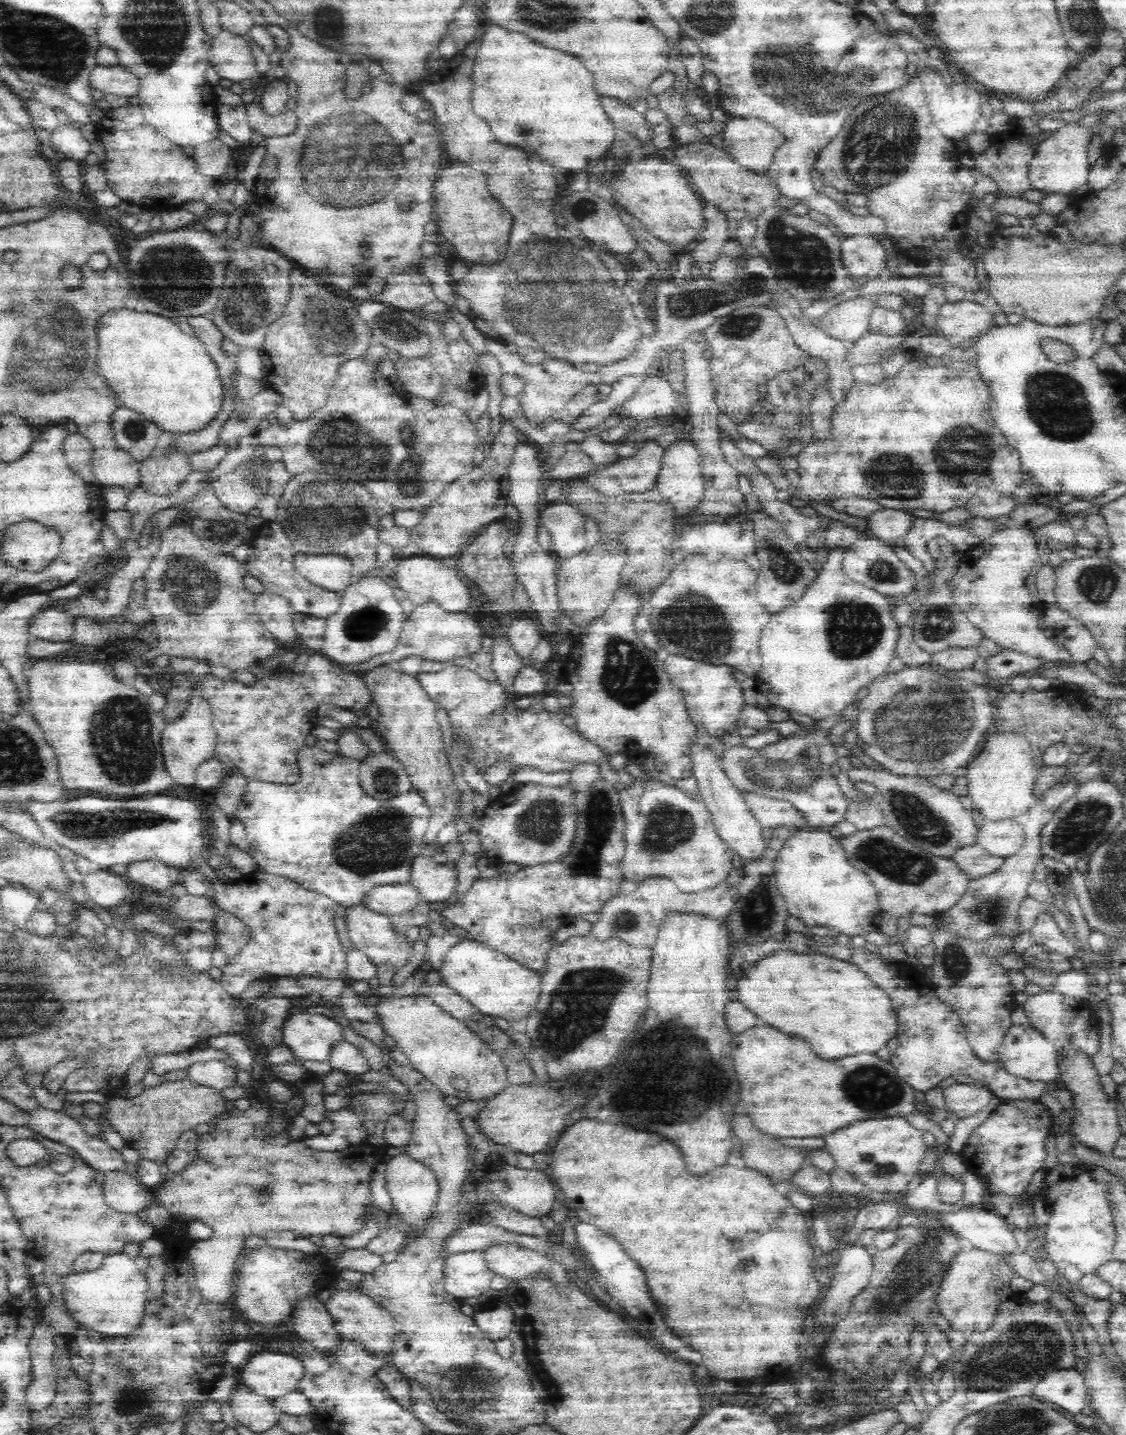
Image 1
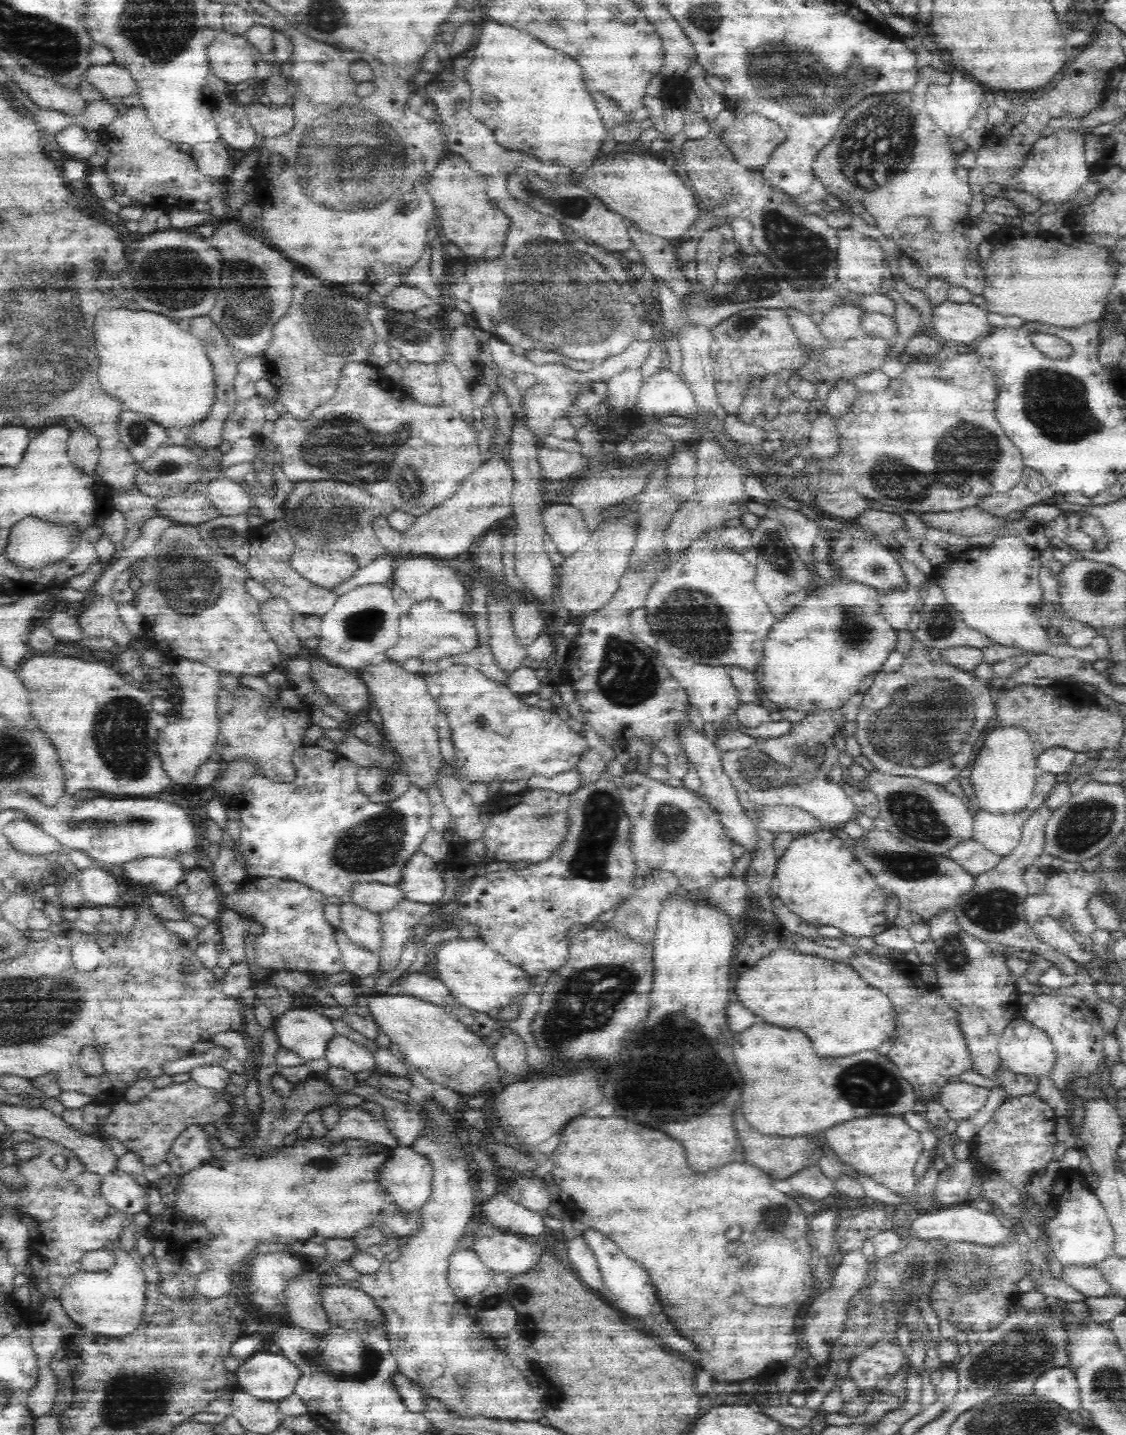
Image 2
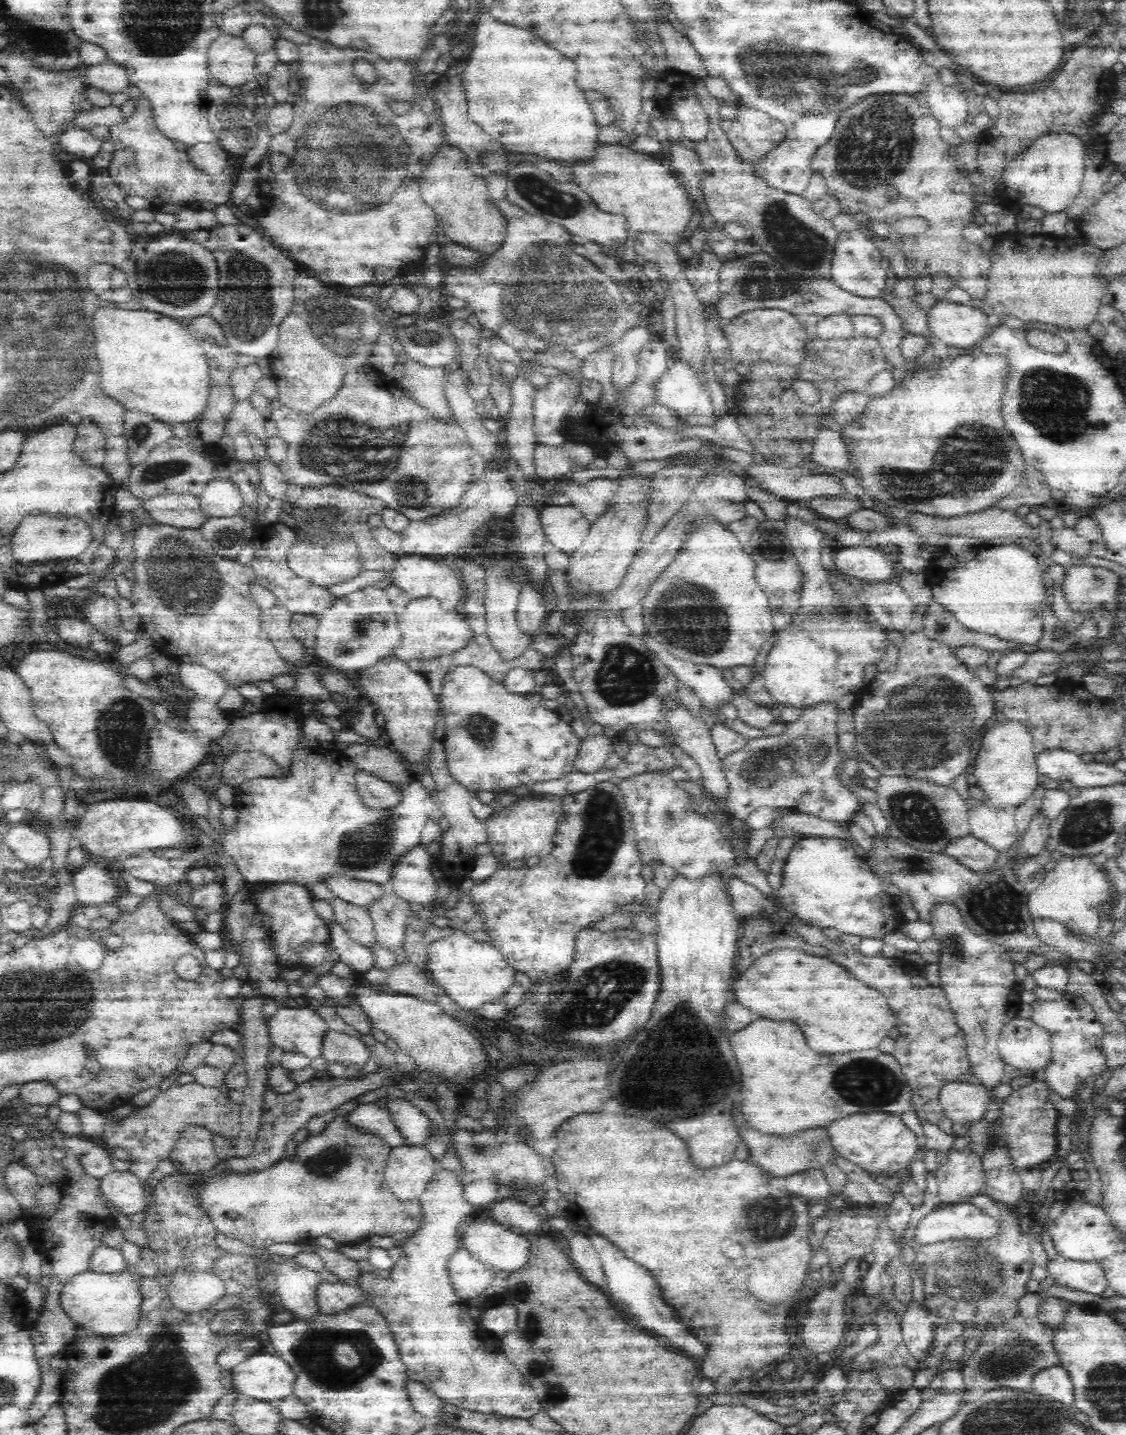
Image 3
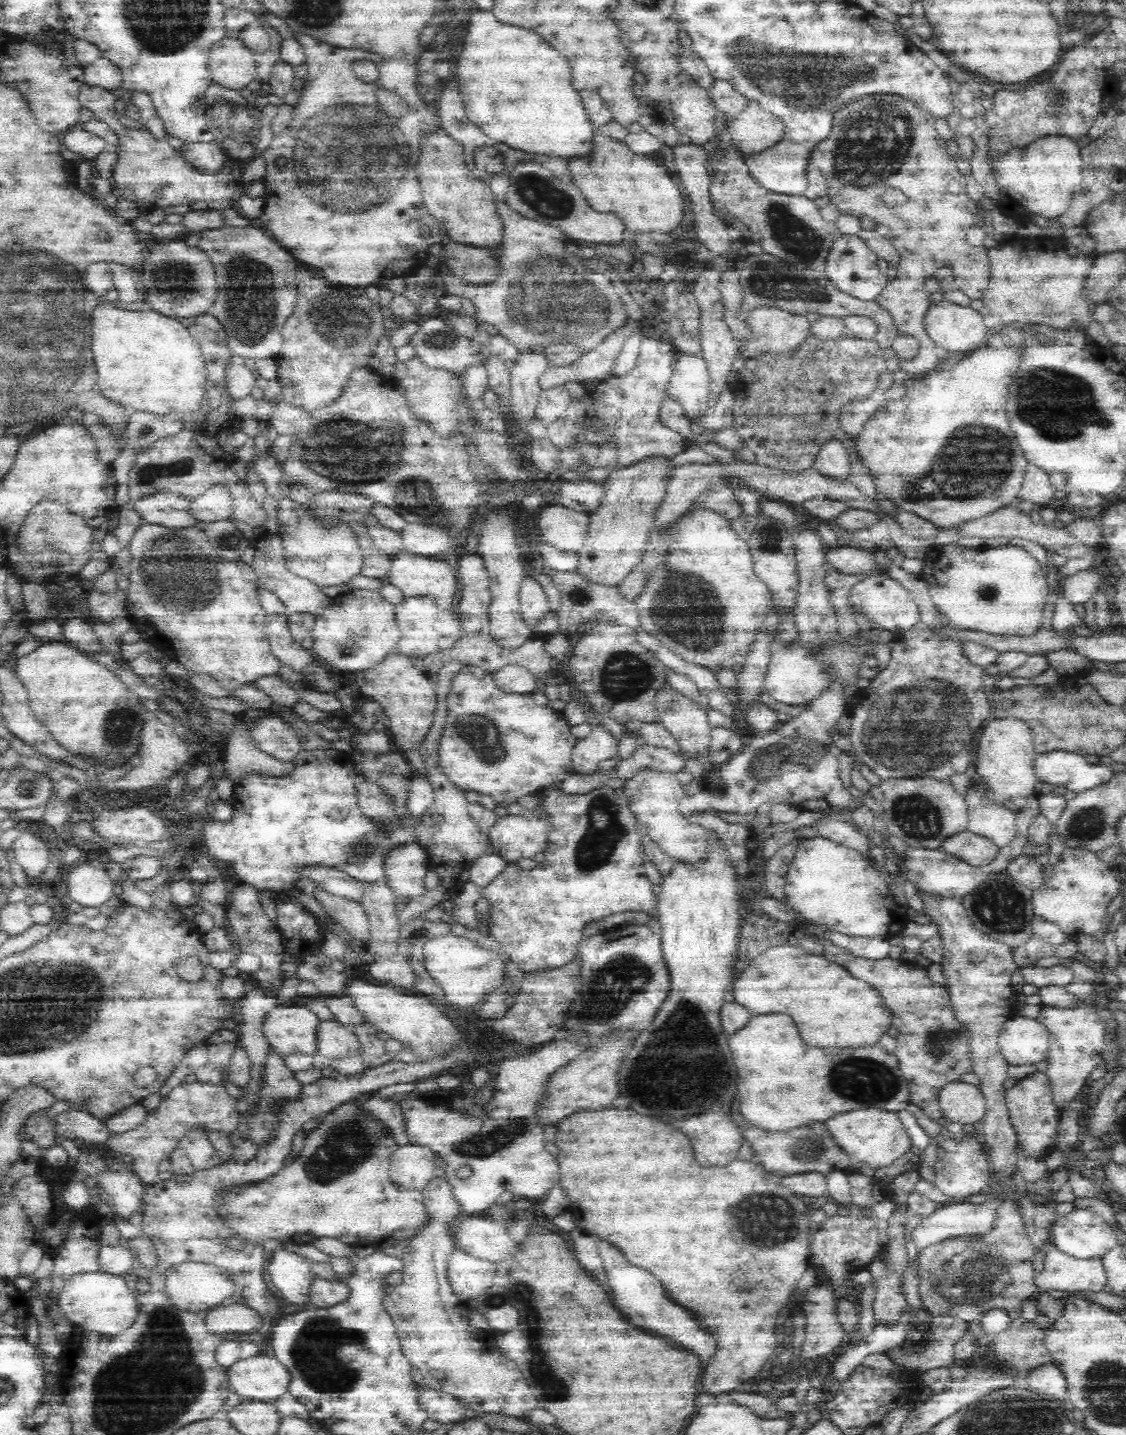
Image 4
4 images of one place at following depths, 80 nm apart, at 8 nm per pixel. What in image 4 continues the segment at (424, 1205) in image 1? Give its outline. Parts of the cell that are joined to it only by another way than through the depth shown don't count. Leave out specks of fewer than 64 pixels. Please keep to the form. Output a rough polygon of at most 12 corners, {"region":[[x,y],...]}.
{"region":[[410,1142],[390,1158],[391,1180],[422,1191],[435,1178],[435,1152]]}

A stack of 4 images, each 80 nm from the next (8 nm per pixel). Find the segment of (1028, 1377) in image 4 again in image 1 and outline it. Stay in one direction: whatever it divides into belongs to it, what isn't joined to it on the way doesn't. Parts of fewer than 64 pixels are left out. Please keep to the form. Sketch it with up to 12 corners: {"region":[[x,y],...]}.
{"region":[[1075,1368],[1045,1374],[1033,1396],[1072,1416],[1087,1403]]}

